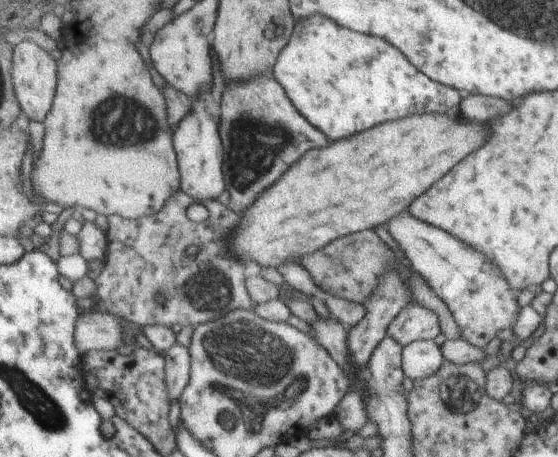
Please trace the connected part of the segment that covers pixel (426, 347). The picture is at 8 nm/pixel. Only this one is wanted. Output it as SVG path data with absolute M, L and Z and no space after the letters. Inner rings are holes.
M415 341L404 348L402 364L407 377L421 380L436 375L445 359L435 341Z

